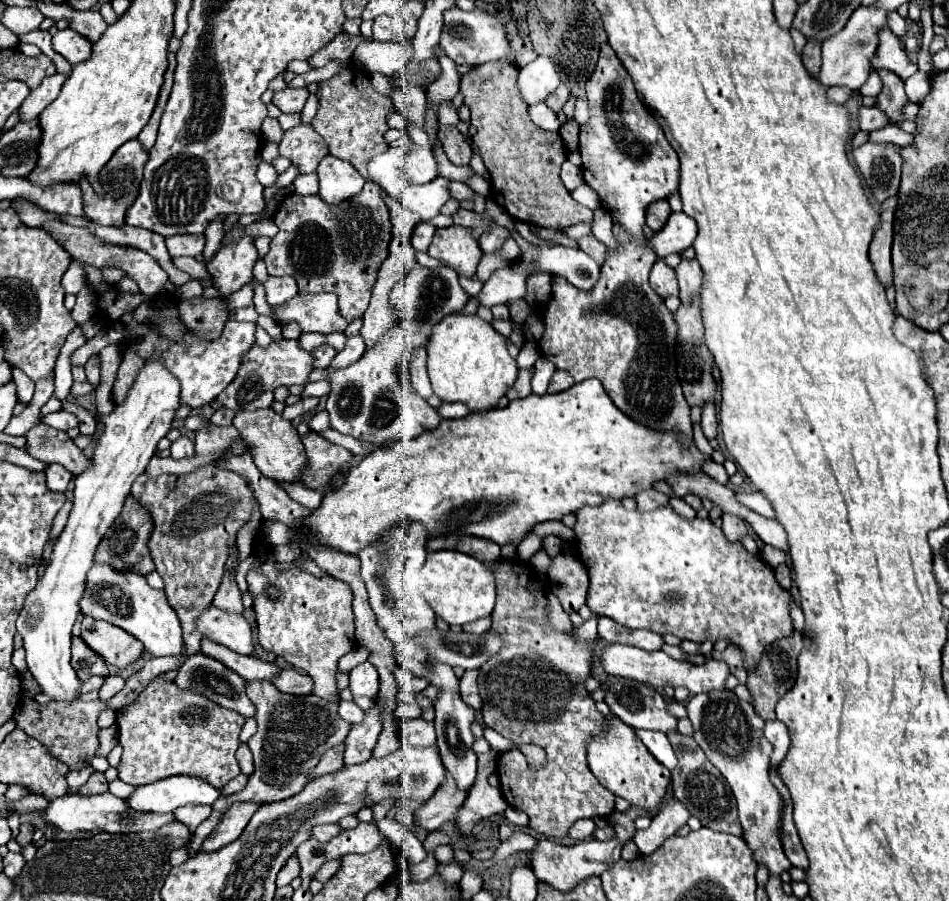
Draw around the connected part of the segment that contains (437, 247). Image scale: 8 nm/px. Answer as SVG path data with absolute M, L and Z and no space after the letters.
M459 225L437 229L429 245L429 255L455 269L463 277L473 277L483 257L479 243L471 237L471 229Z

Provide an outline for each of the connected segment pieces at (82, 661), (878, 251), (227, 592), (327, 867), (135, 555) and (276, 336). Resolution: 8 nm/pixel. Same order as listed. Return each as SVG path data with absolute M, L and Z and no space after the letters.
M73 637L71 645L71 665L81 681L87 681L93 675L109 675L109 669L101 655L83 645L81 637Z
M897 195L889 197L885 203L881 203L881 219L883 223L875 229L871 247L869 247L869 259L875 267L879 281L887 287L893 281L893 267L891 267L891 241L893 241L893 215L897 207Z
M233 545L231 551L229 551L229 559L225 563L225 573L223 573L223 579L221 579L221 585L215 593L215 599L213 599L213 605L219 607L219 609L225 609L225 611L233 611L233 613L241 613L243 611L243 603L241 603L241 591L235 583L235 567L239 563L237 559L237 547Z
M337 857L337 859L329 859L329 861L315 873L313 878L322 883L326 883L328 879L331 879L331 877L339 871L339 867L341 867L341 859L339 859L339 857Z
M127 497L121 515L113 523L113 529L109 529L109 533L101 539L101 545L97 545L95 561L109 563L111 567L121 569L121 571L131 569L131 571L137 571L141 575L147 575L149 571L155 569L153 559L149 555L149 549L147 549L147 539L151 535L151 529L153 529L153 523L149 519L149 513L145 513L145 509L133 497Z
M259 315L258 325L262 327L273 338L274 341L278 342L284 339L280 325L276 323L272 318Z

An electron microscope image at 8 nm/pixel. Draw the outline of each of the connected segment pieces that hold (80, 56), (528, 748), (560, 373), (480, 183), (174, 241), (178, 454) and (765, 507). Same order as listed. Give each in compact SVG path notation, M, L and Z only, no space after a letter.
M71 27L61 29L57 35L53 35L53 49L61 53L71 65L77 65L91 57L91 41Z
M522 744L517 747L527 758L530 768L538 770L543 767L546 755L542 748L533 744Z
M556 370L549 384L548 393L559 393L570 388L575 382L573 378L563 370Z
M473 175L467 185L469 185L473 191L489 197L489 183L487 183L487 179L483 179L483 177L479 177L479 175Z
M173 235L165 239L167 243L167 251L171 257L195 257L203 251L205 245L205 237L203 235Z
M181 437L181 439L177 439L177 441L171 443L171 457L175 461L185 459L185 457L193 457L193 455L195 455L195 445L193 445L191 439Z
M735 493L737 501L745 507L749 507L751 511L763 515L763 517L773 517L773 509L771 509L771 503L761 495L761 493Z

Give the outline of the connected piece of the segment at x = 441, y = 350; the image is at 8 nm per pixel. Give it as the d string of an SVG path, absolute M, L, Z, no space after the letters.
M453 313L441 321L427 343L427 373L433 391L443 401L461 401L469 411L487 411L513 387L519 367L509 355L507 337L479 315Z

